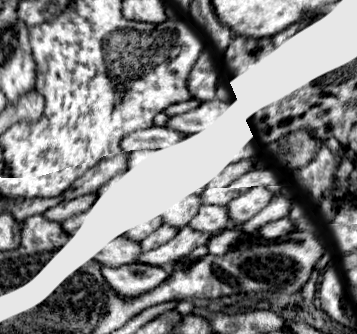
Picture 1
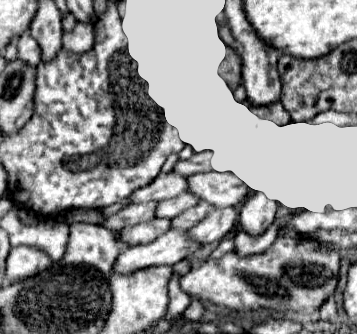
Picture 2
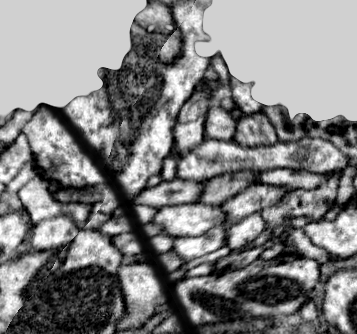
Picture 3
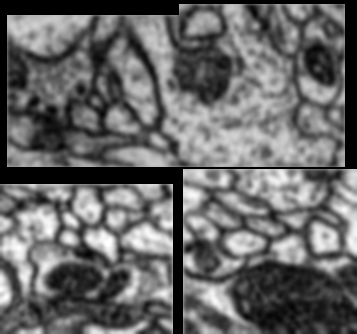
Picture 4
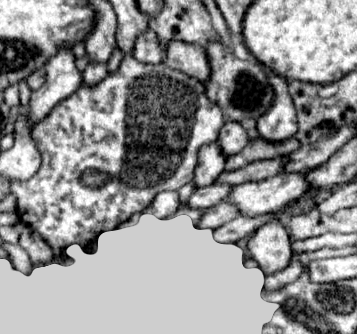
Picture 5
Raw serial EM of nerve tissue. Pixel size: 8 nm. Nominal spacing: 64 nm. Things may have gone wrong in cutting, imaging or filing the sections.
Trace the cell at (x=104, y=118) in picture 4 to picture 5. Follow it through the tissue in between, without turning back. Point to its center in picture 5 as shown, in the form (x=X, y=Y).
(x=232, y=136)

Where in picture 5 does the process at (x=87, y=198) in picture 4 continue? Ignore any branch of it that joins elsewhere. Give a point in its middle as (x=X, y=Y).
(x=270, y=247)

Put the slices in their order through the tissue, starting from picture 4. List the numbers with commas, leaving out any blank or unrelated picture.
4, 1, 3, 2, 5

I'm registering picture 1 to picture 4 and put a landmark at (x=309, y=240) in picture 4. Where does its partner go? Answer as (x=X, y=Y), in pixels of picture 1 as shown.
(x=14, y=228)

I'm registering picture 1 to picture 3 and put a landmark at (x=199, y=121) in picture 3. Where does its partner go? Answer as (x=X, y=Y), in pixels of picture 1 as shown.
(x=210, y=83)

